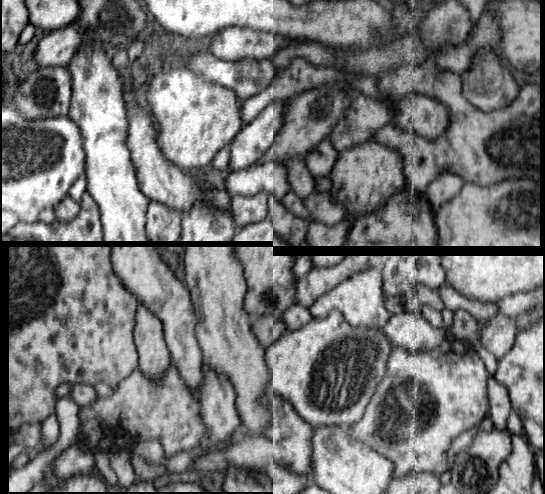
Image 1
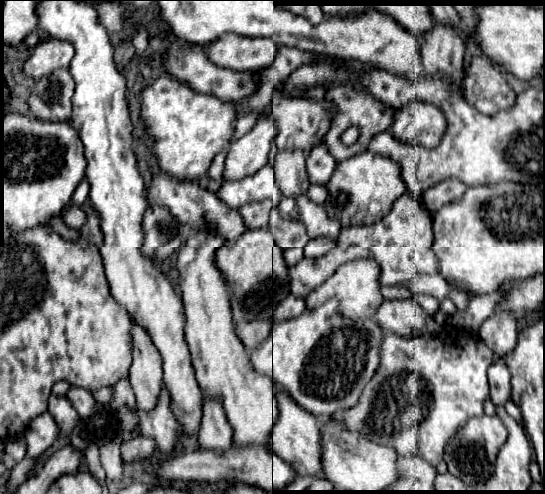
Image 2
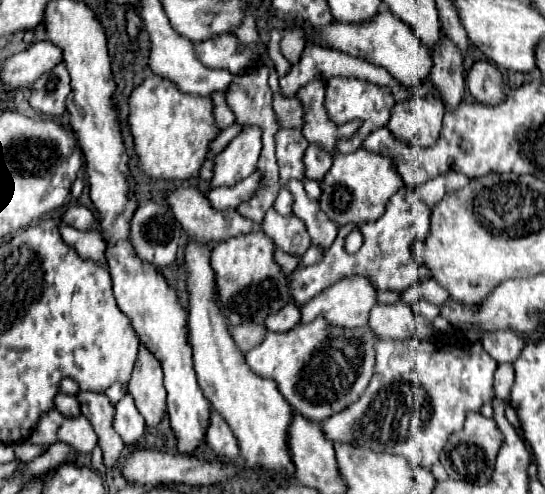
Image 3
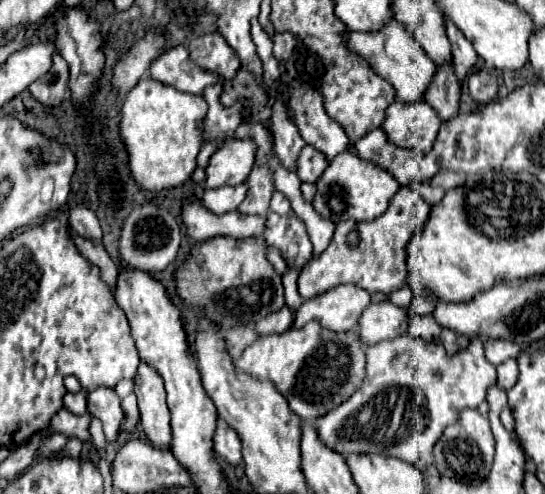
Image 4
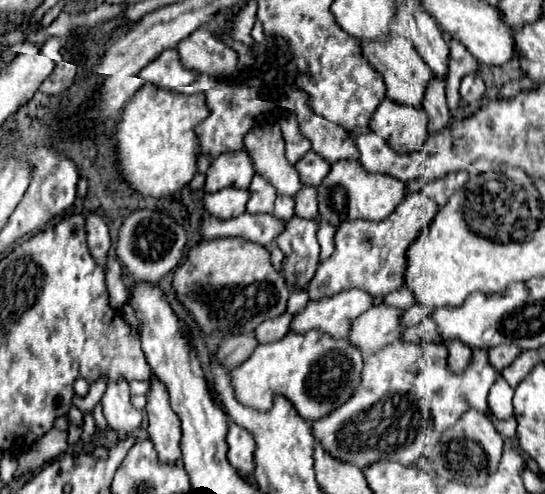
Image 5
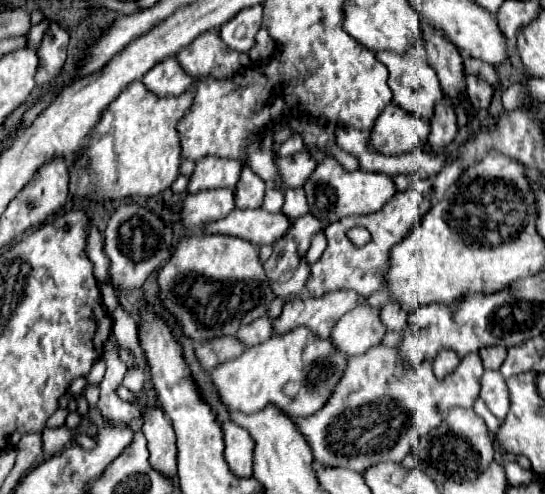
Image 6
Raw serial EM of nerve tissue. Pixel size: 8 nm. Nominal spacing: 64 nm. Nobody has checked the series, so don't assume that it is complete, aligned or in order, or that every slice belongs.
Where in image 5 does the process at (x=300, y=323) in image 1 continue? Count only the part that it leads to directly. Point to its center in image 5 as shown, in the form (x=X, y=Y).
(x=275, y=329)

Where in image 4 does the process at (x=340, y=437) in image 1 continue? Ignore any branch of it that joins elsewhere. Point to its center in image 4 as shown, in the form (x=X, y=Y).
(x=384, y=483)

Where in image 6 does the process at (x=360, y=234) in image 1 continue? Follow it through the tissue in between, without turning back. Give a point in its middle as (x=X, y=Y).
(x=344, y=267)

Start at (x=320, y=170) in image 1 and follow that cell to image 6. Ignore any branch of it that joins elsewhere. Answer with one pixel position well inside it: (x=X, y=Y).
(x=296, y=170)

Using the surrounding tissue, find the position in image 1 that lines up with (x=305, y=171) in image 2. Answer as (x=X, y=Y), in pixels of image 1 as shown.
(x=302, y=164)

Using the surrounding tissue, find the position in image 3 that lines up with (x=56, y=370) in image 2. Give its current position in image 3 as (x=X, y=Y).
(x=57, y=370)

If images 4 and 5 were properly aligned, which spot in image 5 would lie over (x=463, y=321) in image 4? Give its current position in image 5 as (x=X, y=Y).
(x=470, y=323)

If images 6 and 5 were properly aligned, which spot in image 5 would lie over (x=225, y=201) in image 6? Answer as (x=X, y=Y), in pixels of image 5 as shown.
(x=232, y=203)

